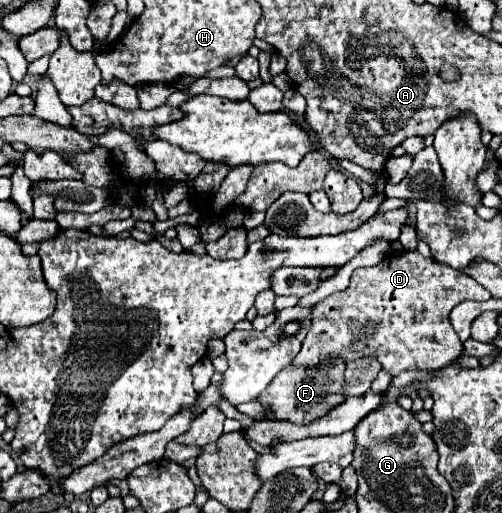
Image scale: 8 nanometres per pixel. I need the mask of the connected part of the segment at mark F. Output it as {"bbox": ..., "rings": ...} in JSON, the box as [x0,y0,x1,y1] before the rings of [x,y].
{"bbox":[258,363,346,423],"rings":[[[322,363],[318,367],[284,367],[270,387],[258,395],[258,403],[266,409],[266,419],[278,419],[278,421],[290,421],[290,423],[312,423],[314,419],[320,419],[326,415],[326,411],[332,411],[346,399],[344,393],[344,371],[346,363]]]}

